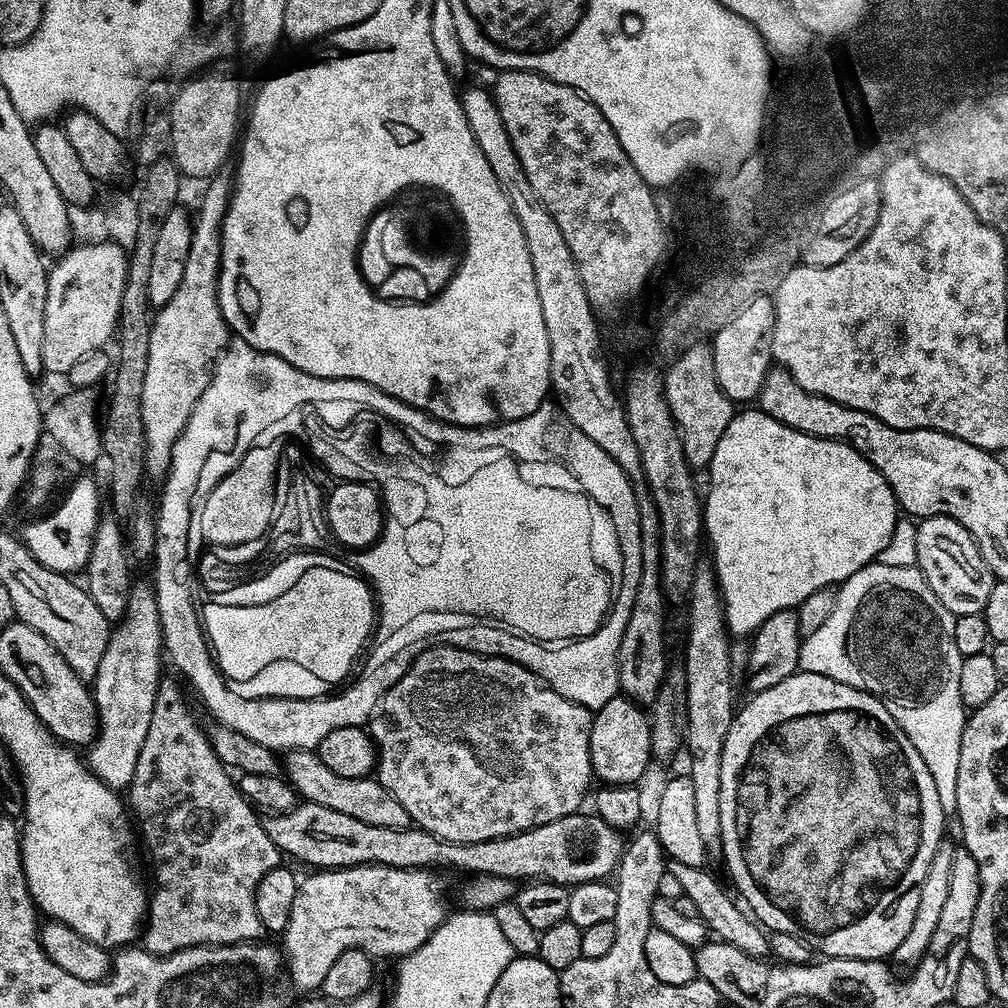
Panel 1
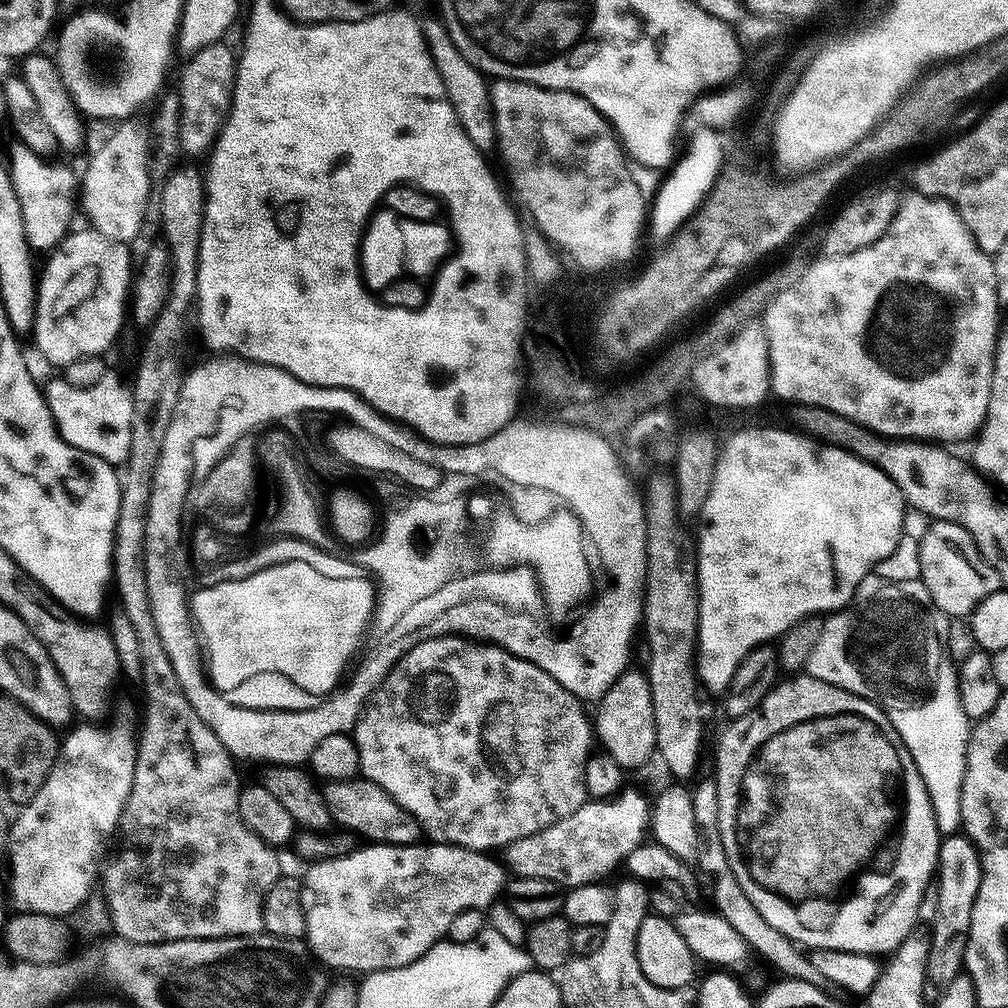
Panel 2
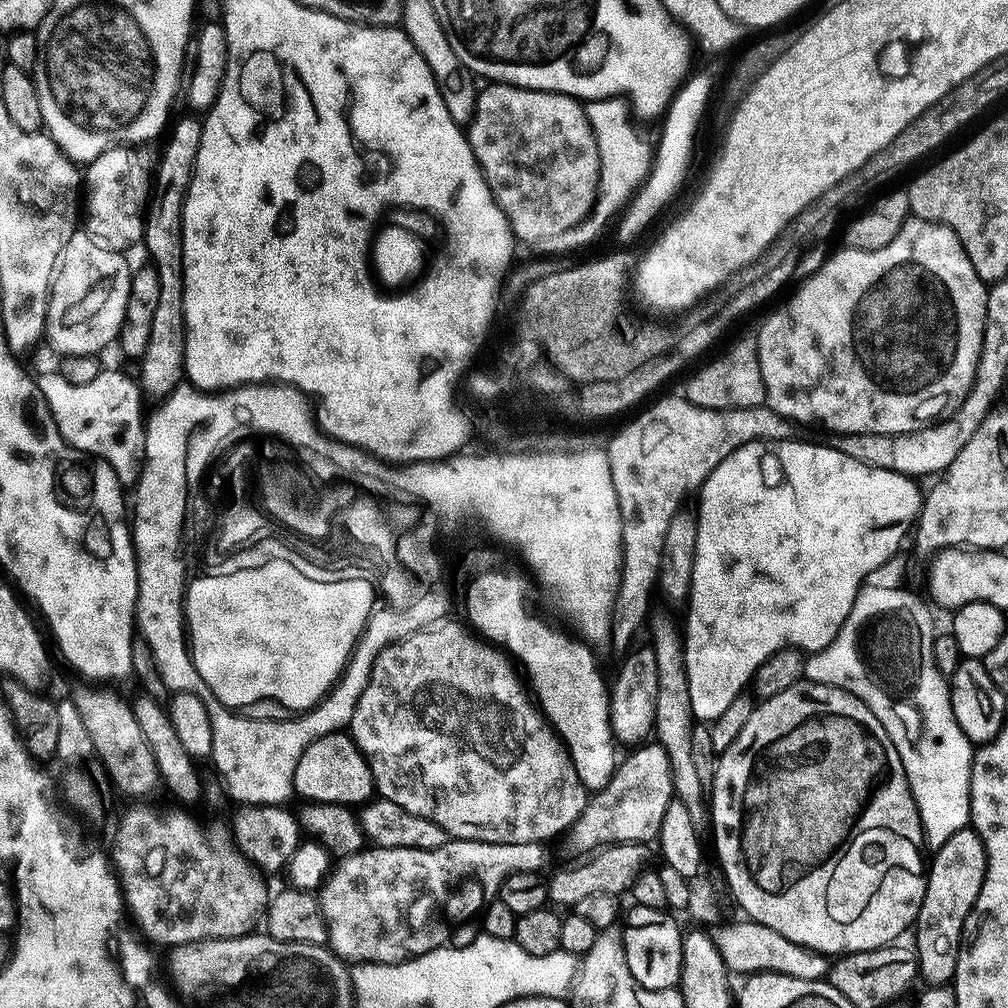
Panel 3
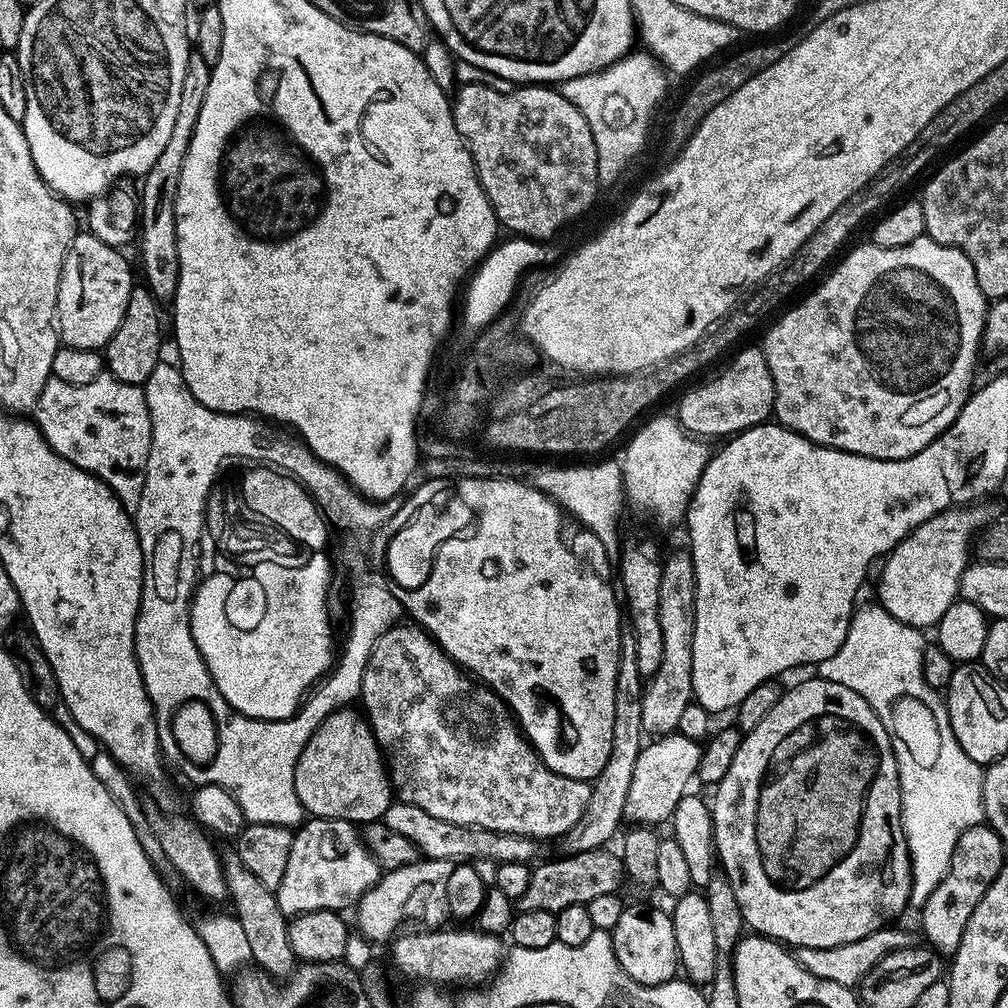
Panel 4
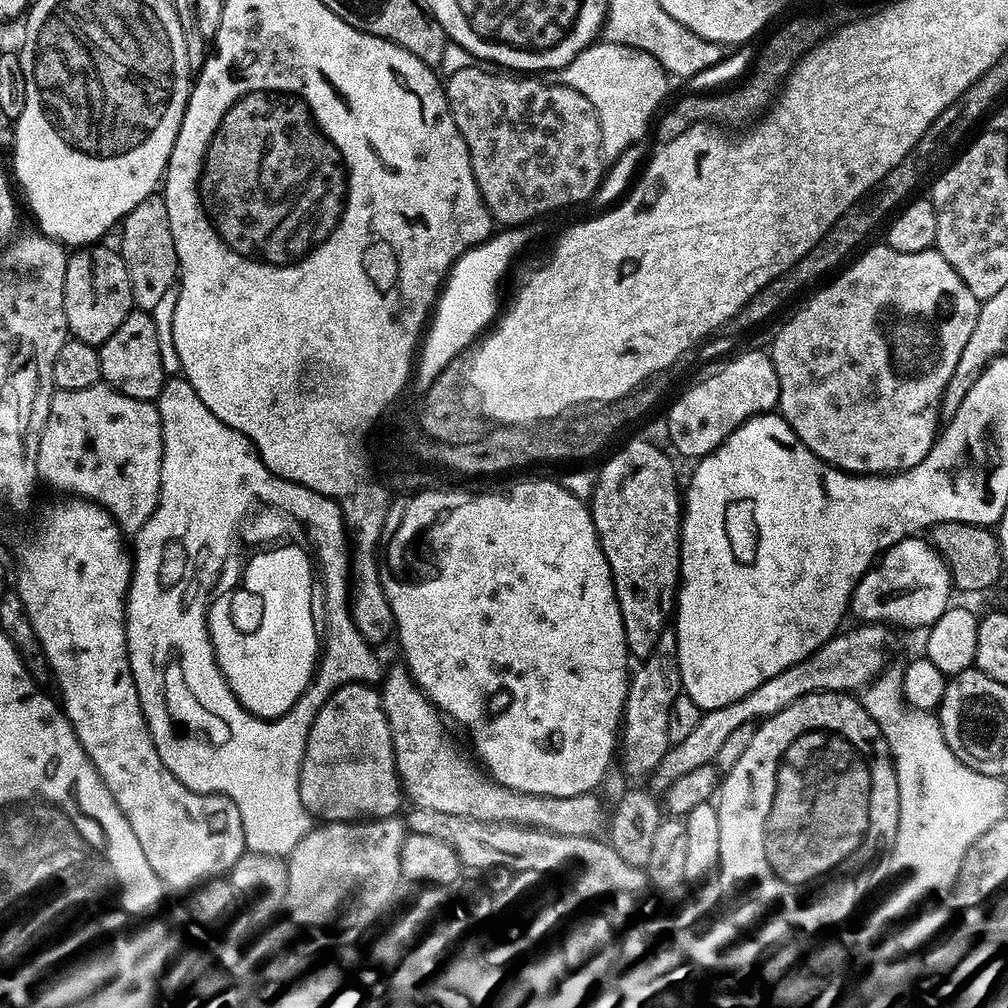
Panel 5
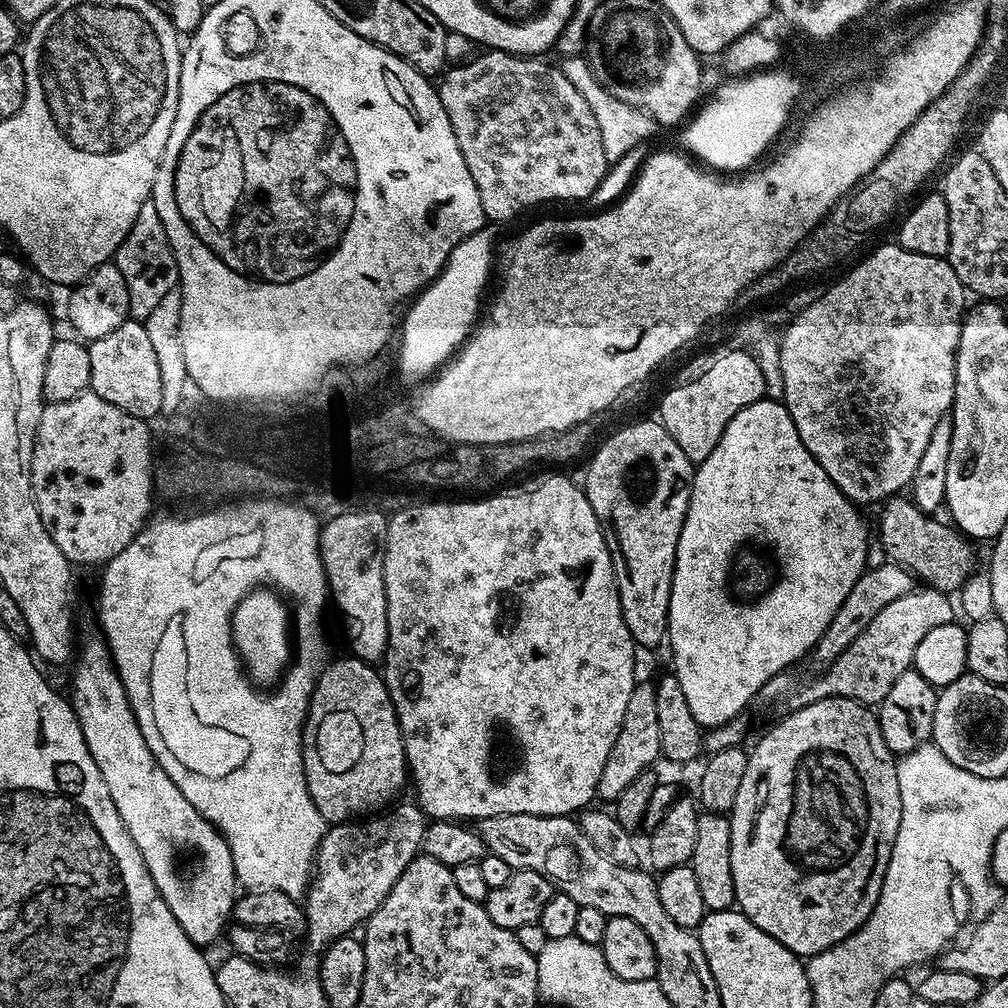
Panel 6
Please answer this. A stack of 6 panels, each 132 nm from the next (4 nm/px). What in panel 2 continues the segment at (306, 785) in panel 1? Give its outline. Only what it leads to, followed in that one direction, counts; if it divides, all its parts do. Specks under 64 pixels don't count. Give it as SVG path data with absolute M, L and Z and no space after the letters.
M363 778L333 781L325 783L322 791L333 821L357 837L365 836L365 841L377 844L415 844L421 839L422 829L414 814L402 810L402 806L398 806L398 802L394 802L394 798L390 798L390 794L386 794L386 790L374 782Z

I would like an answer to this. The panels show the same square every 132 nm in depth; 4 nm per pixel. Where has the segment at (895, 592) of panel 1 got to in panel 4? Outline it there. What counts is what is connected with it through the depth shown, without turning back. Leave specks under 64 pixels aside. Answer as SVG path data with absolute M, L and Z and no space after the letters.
M872 602L863 608L857 607L852 613L852 621L848 627L846 638L842 642L842 646L830 658L826 658L818 666L819 679L829 680L830 682L838 682L842 686L846 686L850 690L854 690L862 698L866 698L866 702L878 714L878 718L882 722L882 726L888 731L888 735L892 737L892 749L896 755L896 769L900 775L900 825L904 831L906 838L906 846L908 847L908 861L912 863L912 895L911 899L916 902L922 902L934 890L934 886L938 886L938 882L942 882L942 878L950 870L950 858L954 858L954 846L958 846L958 838L962 838L962 834L970 826L985 823L984 819L984 799L982 798L982 786L984 785L984 768L978 762L974 762L962 750L962 746L958 746L958 738L954 738L954 730L950 726L950 718L945 701L942 699L941 693L937 689L931 688L926 682L926 678L922 678L922 654L924 653L924 645L926 643L925 633L919 628L911 628L906 622L898 622L898 618L891 616L887 610L881 608L879 603Z

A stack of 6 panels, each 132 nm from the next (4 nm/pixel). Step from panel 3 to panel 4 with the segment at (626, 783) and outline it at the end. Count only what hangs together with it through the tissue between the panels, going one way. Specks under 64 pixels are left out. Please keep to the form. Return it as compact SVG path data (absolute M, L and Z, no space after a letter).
M679 734L664 735L650 743L640 749L626 795L624 815L636 826L660 826L663 820L671 821L678 802L689 791L688 783L697 775L702 751L697 741Z

